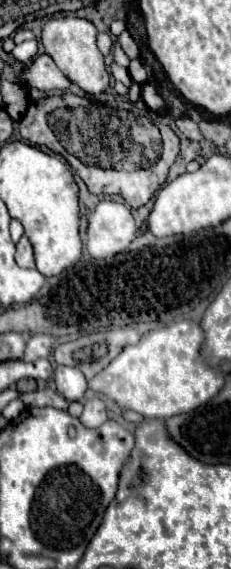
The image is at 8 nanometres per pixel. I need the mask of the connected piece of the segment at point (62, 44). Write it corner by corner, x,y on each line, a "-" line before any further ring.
54,17
42,29
42,43
46,53
74,85
90,95
100,95
106,91
110,73
106,71
104,55
96,47
96,27
90,21
80,17

